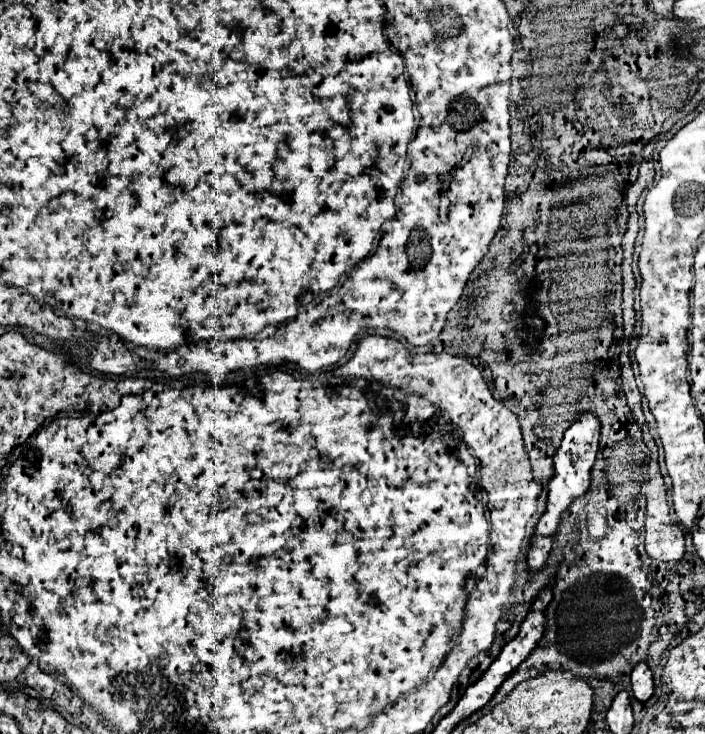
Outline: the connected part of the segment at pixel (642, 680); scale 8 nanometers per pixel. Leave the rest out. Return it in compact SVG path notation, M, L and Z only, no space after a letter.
M638 663L632 671L632 691L638 701L648 701L654 693L654 681L652 671L646 663Z

